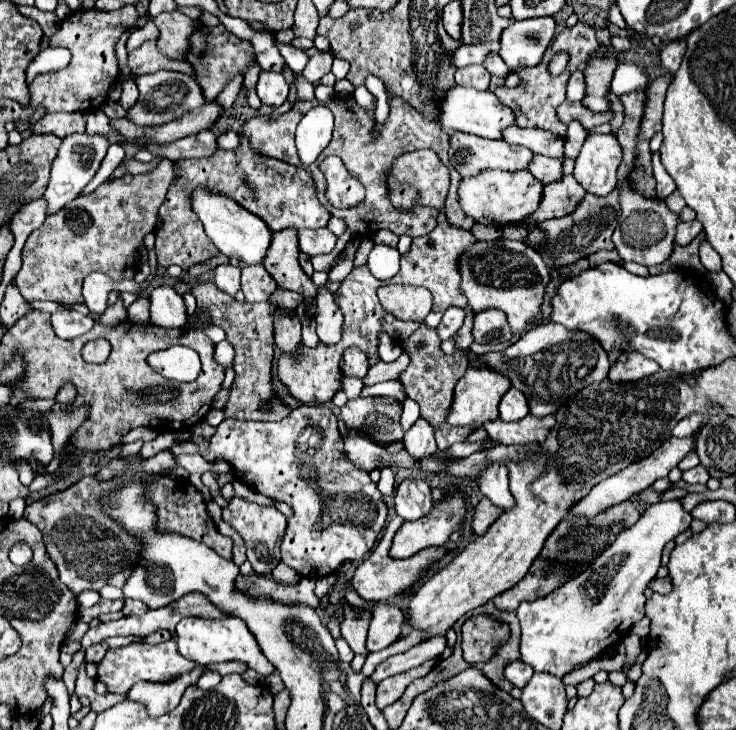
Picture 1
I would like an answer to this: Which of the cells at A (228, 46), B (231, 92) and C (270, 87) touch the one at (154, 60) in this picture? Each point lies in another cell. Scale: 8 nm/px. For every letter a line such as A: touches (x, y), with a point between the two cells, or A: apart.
A: touches (192, 67)
B: apart
C: apart

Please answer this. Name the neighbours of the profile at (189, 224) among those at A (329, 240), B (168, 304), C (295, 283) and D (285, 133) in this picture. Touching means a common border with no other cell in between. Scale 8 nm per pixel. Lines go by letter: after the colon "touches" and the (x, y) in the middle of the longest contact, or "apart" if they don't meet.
A: touches (312, 228)
B: apart
C: touches (286, 227)
D: touches (270, 157)

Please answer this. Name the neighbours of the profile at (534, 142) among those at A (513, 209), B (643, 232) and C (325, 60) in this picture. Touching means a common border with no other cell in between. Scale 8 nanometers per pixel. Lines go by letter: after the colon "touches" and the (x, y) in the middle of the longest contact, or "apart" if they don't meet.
A: apart
B: apart
C: apart

